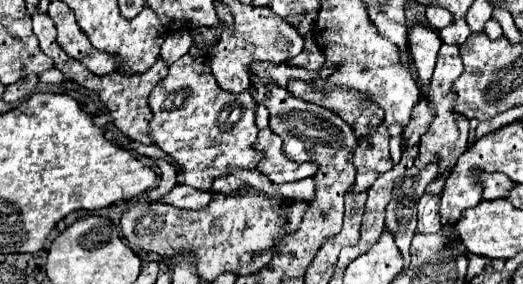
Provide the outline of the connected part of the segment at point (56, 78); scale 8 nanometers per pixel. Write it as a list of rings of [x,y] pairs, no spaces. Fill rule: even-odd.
[[[49,68],[47,72],[41,72],[39,74],[39,80],[45,82],[45,84],[57,84],[57,82],[63,82],[65,76],[57,68]]]

